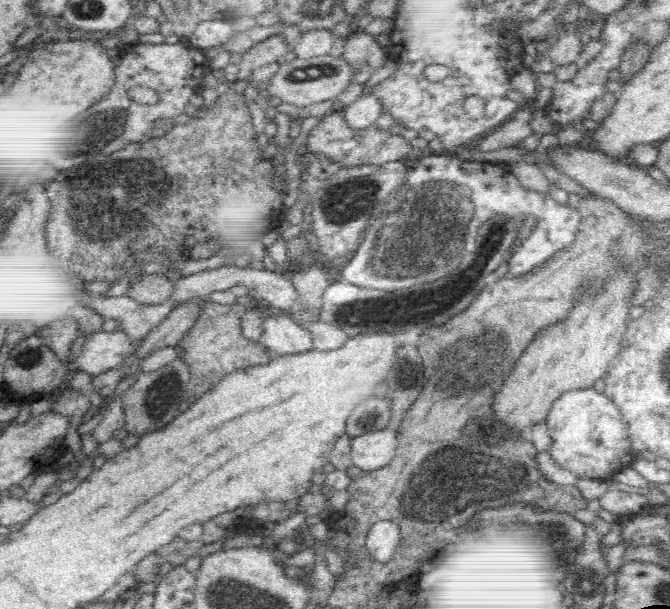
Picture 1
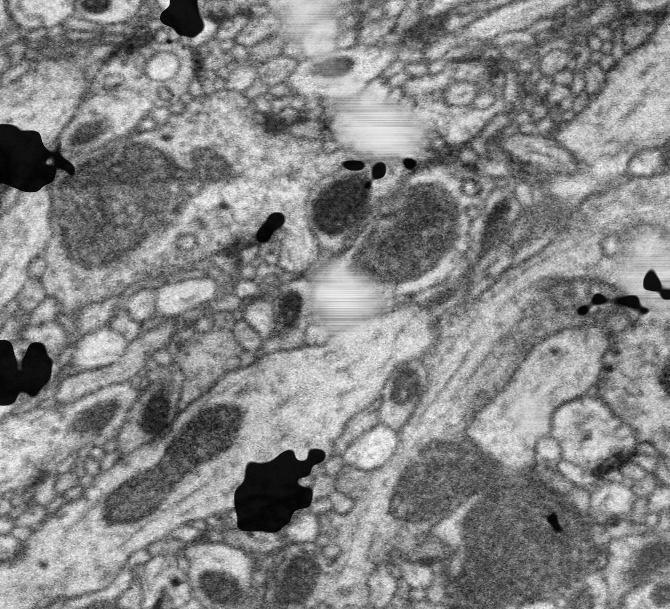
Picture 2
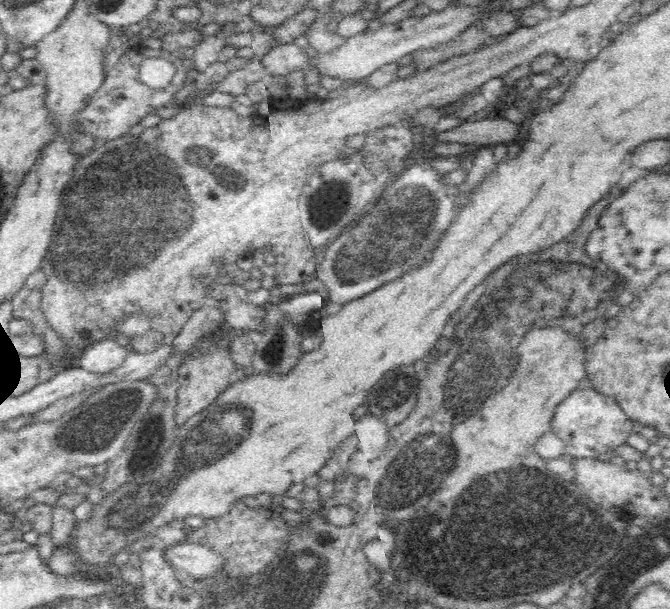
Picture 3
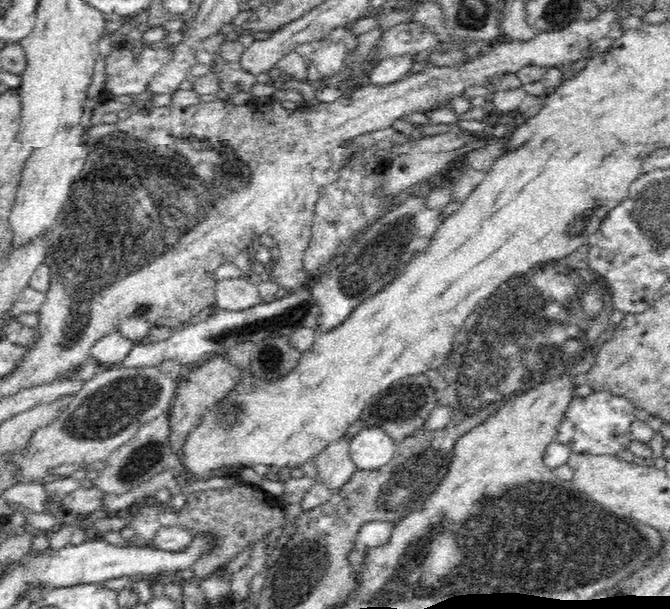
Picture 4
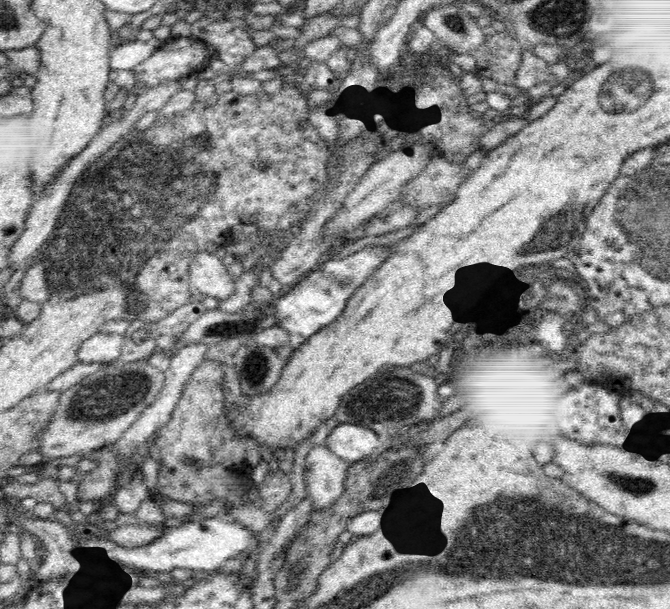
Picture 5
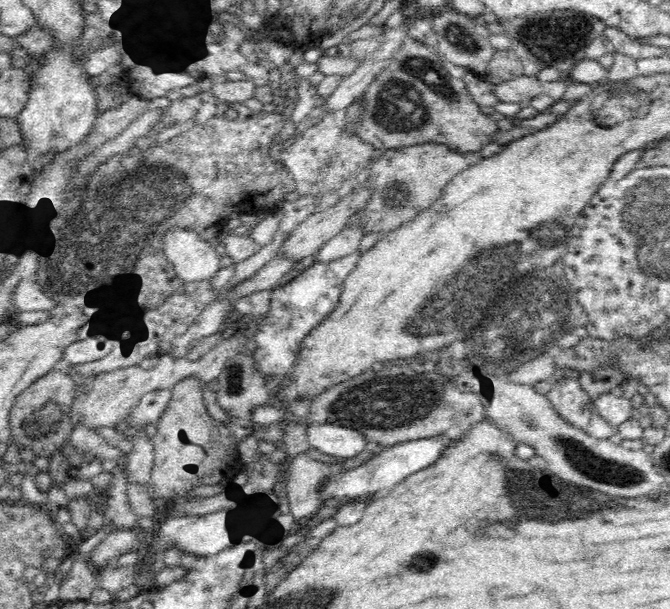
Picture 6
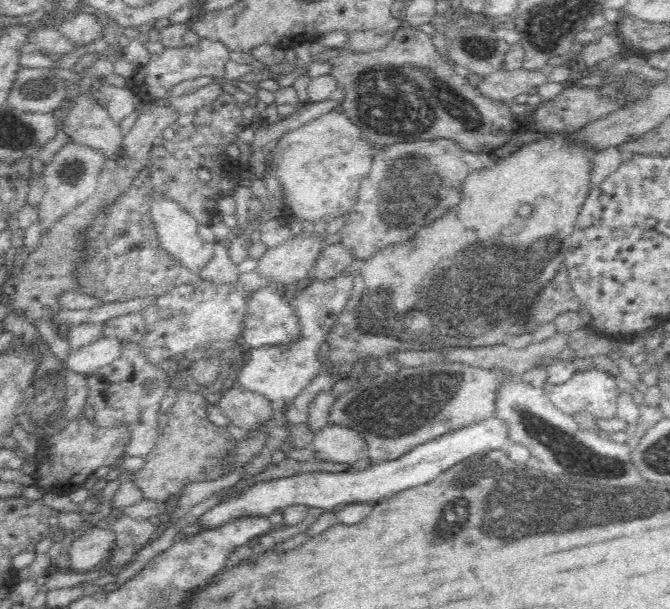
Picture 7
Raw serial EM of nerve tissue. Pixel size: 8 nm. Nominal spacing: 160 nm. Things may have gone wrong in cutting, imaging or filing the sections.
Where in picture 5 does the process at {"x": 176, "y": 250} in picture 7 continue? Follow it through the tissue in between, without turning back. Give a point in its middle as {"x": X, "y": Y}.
{"x": 209, "y": 276}

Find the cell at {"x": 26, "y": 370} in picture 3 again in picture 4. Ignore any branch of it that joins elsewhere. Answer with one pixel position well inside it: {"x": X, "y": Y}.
{"x": 1, "y": 357}

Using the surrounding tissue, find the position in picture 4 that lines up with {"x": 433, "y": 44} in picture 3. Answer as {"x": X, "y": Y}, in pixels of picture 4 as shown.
{"x": 427, "y": 52}

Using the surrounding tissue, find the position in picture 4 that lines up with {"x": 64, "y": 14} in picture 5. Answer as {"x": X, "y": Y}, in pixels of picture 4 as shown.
{"x": 54, "y": 7}

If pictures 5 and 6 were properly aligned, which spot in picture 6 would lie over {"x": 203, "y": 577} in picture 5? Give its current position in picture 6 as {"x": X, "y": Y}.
{"x": 205, "y": 576}

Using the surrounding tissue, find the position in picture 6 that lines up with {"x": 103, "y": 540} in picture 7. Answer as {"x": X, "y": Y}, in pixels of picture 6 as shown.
{"x": 107, "y": 546}

